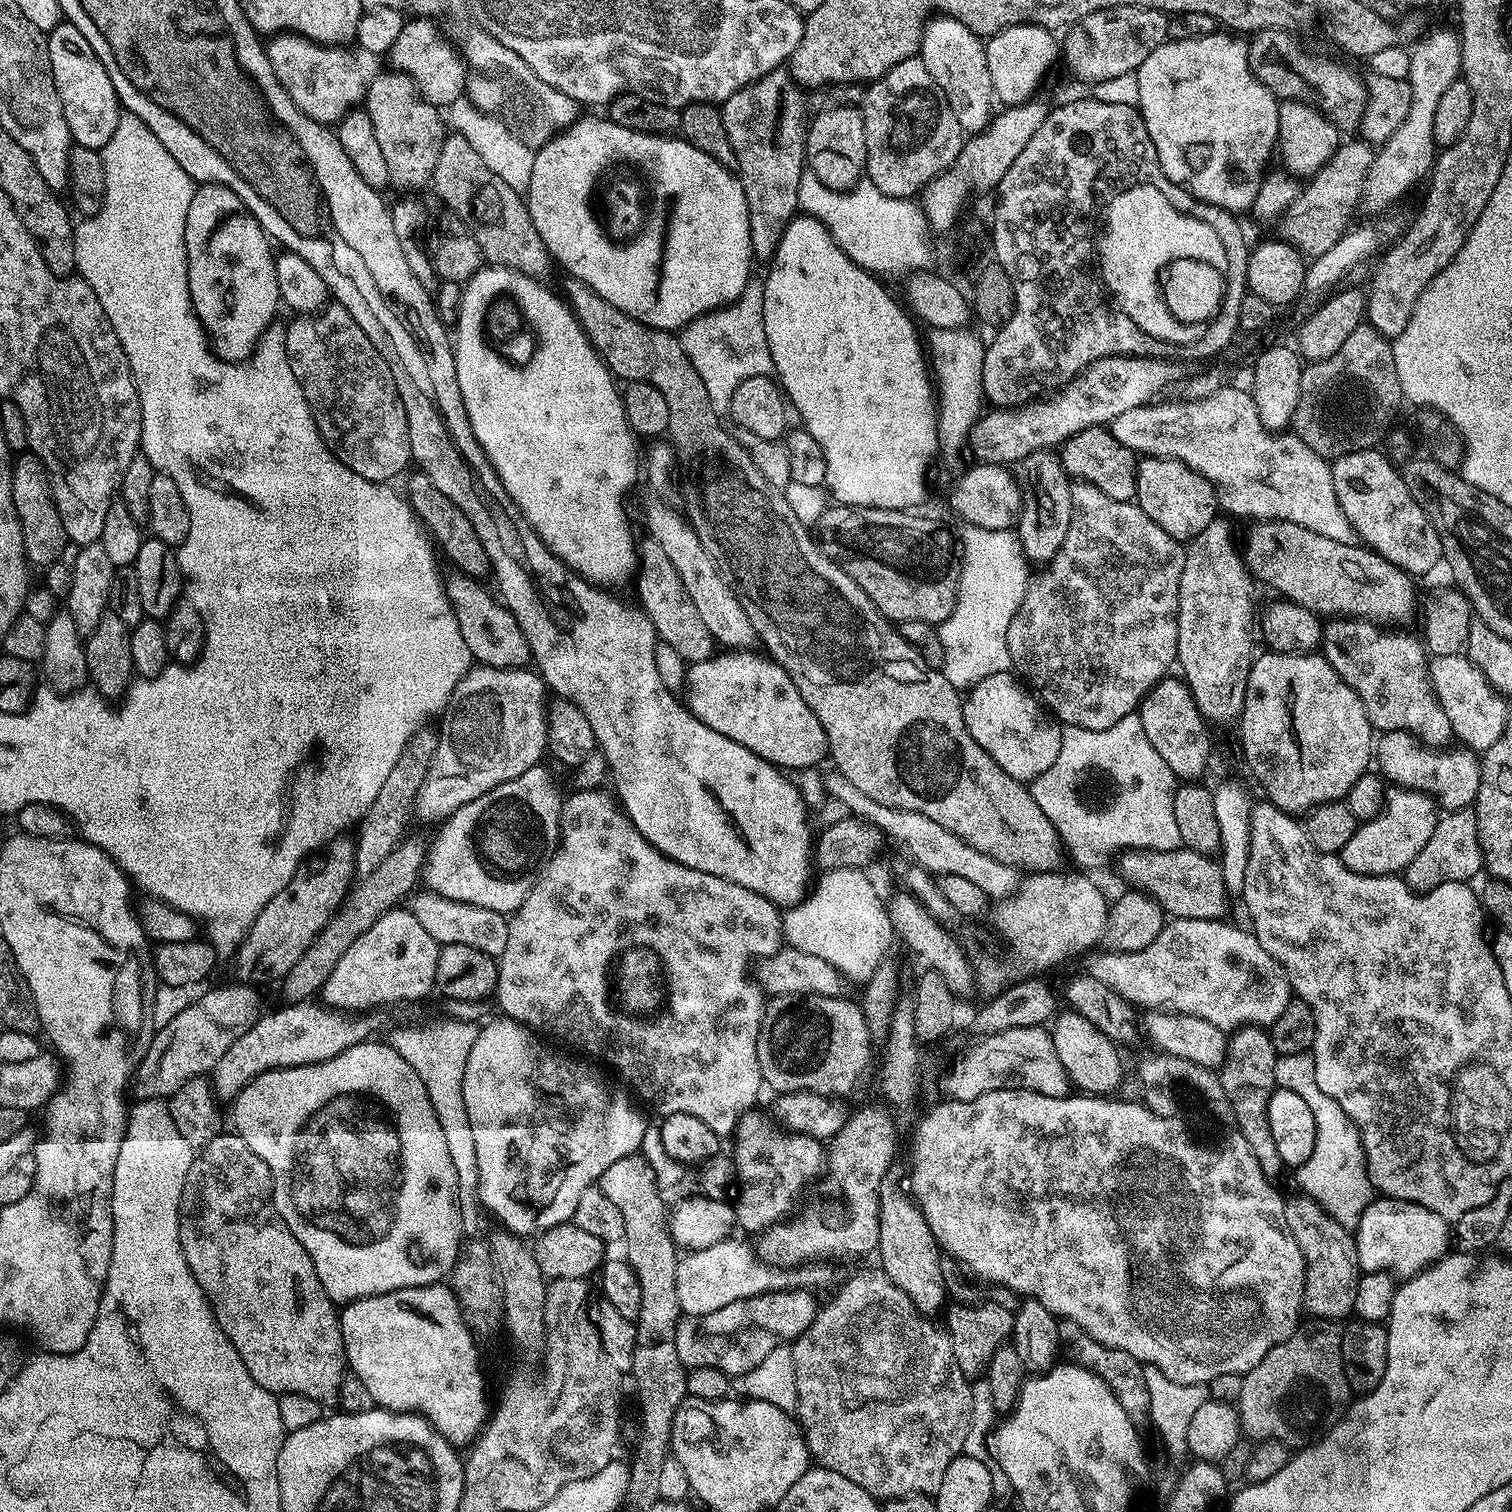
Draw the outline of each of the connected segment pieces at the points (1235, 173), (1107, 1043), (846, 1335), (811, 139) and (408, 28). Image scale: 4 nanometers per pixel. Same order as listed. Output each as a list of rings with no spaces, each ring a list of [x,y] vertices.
[[[1224,30],[1206,38],[1167,39],[1134,73],[1138,78],[1140,116],[1146,122],[1154,150],[1158,150],[1158,162],[1166,178],[1186,189],[1194,199],[1224,212],[1247,213],[1251,209],[1269,167],[1268,159],[1278,148],[1280,100],[1252,72],[1248,45],[1247,39]]]
[[[1064,1010],[1051,1021],[1050,1035],[1058,1062],[1062,1062],[1064,1072],[1073,1085],[1084,1094],[1112,1094],[1120,1084],[1124,1074],[1124,1064],[1120,1061],[1121,1049],[1115,1040],[1102,1034],[1094,1022],[1082,1018],[1082,1014]]]
[[[882,1270],[876,1272],[856,1272],[836,1292],[836,1297],[828,1305],[821,1307],[816,1313],[814,1322],[791,1345],[792,1361],[796,1371],[798,1386],[798,1423],[804,1433],[804,1441],[808,1444],[811,1459],[819,1467],[829,1468],[850,1482],[858,1482],[862,1490],[881,1501],[892,1500],[896,1496],[909,1496],[915,1492],[935,1494],[938,1486],[942,1486],[942,1477],[946,1474],[946,1466],[961,1455],[972,1421],[972,1385],[969,1377],[954,1362],[954,1346],[950,1346],[950,1338],[943,1327],[935,1324],[931,1315],[922,1313],[901,1288],[894,1286],[890,1278]]]
[[[855,107],[815,113],[808,126],[806,164],[810,171],[822,178],[822,182],[826,182],[826,186],[839,192],[850,190],[859,184],[868,167],[863,111]]]
[[[412,18],[402,26],[402,34],[398,34],[398,42],[394,42],[390,53],[395,67],[407,73],[415,80],[420,95],[437,109],[447,109],[459,96],[465,95],[466,85],[470,79],[465,59],[458,51],[455,43],[447,35],[440,33],[435,19]]]

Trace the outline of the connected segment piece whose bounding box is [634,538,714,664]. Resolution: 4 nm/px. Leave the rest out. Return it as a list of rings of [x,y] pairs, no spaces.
[[[644,538],[638,544],[638,571],[635,573],[636,596],[639,607],[650,618],[659,643],[674,646],[678,654],[688,664],[696,664],[699,660],[713,655],[714,641],[706,630],[702,618],[694,610],[694,602],[690,602],[690,594],[682,586],[682,578],[678,578],[678,570],[670,563],[670,557],[662,550],[658,542]]]

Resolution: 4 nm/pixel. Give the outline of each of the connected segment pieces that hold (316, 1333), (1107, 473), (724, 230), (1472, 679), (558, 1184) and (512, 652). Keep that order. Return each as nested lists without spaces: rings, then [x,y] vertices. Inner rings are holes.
[[[235,1134],[215,1136],[205,1148],[199,1149],[198,1154],[193,1155],[192,1165],[186,1174],[186,1182],[180,1195],[180,1245],[184,1255],[183,1259],[190,1266],[202,1294],[208,1300],[208,1306],[216,1318],[217,1326],[226,1334],[230,1347],[236,1351],[236,1356],[242,1358],[244,1371],[250,1374],[250,1378],[254,1382],[258,1382],[258,1386],[262,1386],[262,1390],[273,1394],[305,1396],[321,1406],[335,1405],[338,1398],[338,1386],[342,1386],[342,1378],[346,1371],[344,1343],[342,1342],[337,1305],[326,1294],[326,1290],[318,1278],[318,1270],[314,1270],[314,1262],[310,1262],[310,1254],[306,1254],[306,1246],[302,1246],[302,1242],[298,1242],[298,1238],[294,1238],[294,1234],[290,1234],[290,1226],[286,1226],[282,1214],[278,1214],[278,1210],[274,1206],[272,1175],[266,1162],[262,1162],[262,1158],[258,1158],[258,1154],[254,1154],[254,1150],[250,1150],[250,1146],[246,1146],[246,1142],[241,1136]]]
[[[1107,427],[1088,428],[1074,434],[1063,443],[1058,455],[1073,481],[1093,484],[1115,500],[1135,501],[1137,453],[1122,446]]]
[[[603,115],[584,116],[572,121],[562,132],[547,140],[536,152],[534,171],[530,173],[530,186],[526,193],[528,213],[546,246],[549,257],[556,260],[565,269],[567,275],[578,278],[590,286],[610,306],[618,306],[622,314],[642,322],[648,328],[660,328],[664,332],[675,333],[683,330],[701,316],[731,306],[739,300],[752,276],[752,242],[750,240],[750,214],[744,186],[739,175],[714,162],[710,154],[698,150],[693,144],[672,134],[655,132],[635,132],[626,130],[626,126],[618,126]]]
[[[1467,655],[1435,657],[1431,661],[1430,671],[1432,691],[1436,693],[1438,702],[1442,702],[1446,718],[1450,718],[1453,737],[1463,747],[1470,748],[1477,754],[1490,750],[1490,746],[1494,746],[1494,742],[1502,738],[1504,727],[1510,718],[1509,701],[1493,688],[1482,670],[1478,670],[1478,666],[1474,666]]]
[[[499,1018],[500,1020],[492,1020],[483,1029],[482,1027],[477,1031],[476,1041],[474,1046],[470,1050],[470,1058],[466,1058],[466,1074],[462,1077],[460,1081],[460,1098],[462,1101],[462,1106],[466,1110],[466,1114],[470,1114],[470,1126],[474,1130],[474,1150],[478,1150],[478,1186],[476,1187],[476,1194],[480,1201],[481,1209],[485,1213],[493,1212],[494,1215],[500,1219],[500,1228],[507,1230],[513,1237],[524,1238],[520,1236],[532,1236],[531,1238],[539,1237],[541,1233],[547,1232],[548,1229],[554,1228],[559,1224],[566,1224],[571,1221],[574,1210],[578,1207],[578,1198],[582,1194],[582,1190],[593,1187],[599,1181],[601,1174],[607,1170],[607,1168],[612,1165],[613,1162],[618,1162],[618,1158],[623,1156],[635,1156],[637,1155],[638,1149],[641,1147],[643,1142],[644,1129],[646,1127],[646,1120],[642,1117],[636,1116],[636,1112],[632,1108],[628,1108],[628,1096],[627,1091],[619,1092],[616,1088],[611,1088],[594,1069],[588,1064],[579,1064],[576,1060],[571,1060],[568,1056],[559,1056],[556,1052],[551,1052],[546,1045],[540,1044],[544,1043],[541,1037],[537,1033],[533,1032],[531,1028],[525,1028],[524,1025],[519,1024],[516,1020],[510,1020],[507,1018]]]
[[[463,574],[447,577],[448,600],[456,611],[462,642],[470,650],[473,661],[485,668],[523,668],[532,660],[532,651],[522,634],[522,626],[495,595],[483,588],[479,579]]]

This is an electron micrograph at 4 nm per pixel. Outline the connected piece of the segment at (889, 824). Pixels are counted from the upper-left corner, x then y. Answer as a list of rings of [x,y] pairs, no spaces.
[[[835,770],[829,772],[829,776],[824,780],[825,790],[842,807],[849,808],[852,811],[849,813],[853,817],[874,825],[879,832],[884,833],[889,841],[897,840],[912,855],[911,859],[921,868],[925,868],[927,872],[931,872],[933,876],[937,878],[942,876],[970,878],[970,882],[974,882],[974,886],[978,886],[978,890],[982,890],[989,898],[1008,896],[1012,891],[1015,893],[1021,887],[1021,873],[1012,865],[998,862],[994,858],[982,854],[982,850],[974,850],[974,846],[970,846],[962,838],[950,834],[950,830],[938,826],[938,822],[930,822],[930,818],[926,818],[922,814],[882,806],[882,802],[874,802],[874,798],[866,798],[866,794],[862,794],[862,790],[855,788],[841,772]]]

